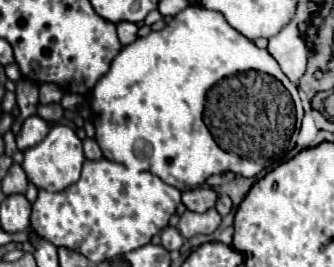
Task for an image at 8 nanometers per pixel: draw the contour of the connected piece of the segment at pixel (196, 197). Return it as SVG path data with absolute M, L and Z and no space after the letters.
M194 187L188 191L182 191L182 203L188 211L204 213L206 209L212 209L216 205L216 193L210 187Z

